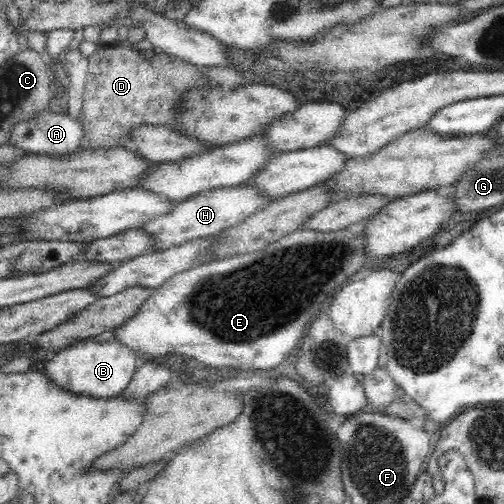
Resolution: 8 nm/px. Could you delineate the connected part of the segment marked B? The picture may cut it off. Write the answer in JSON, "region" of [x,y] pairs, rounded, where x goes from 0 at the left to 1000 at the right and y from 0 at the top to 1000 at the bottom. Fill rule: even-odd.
{"region":[[[177,671],[115,696],[103,714],[93,716],[83,740],[99,760],[127,776],[190,792],[220,792],[242,782],[266,742],[266,728],[278,718],[274,702],[234,677],[198,681]]]}

